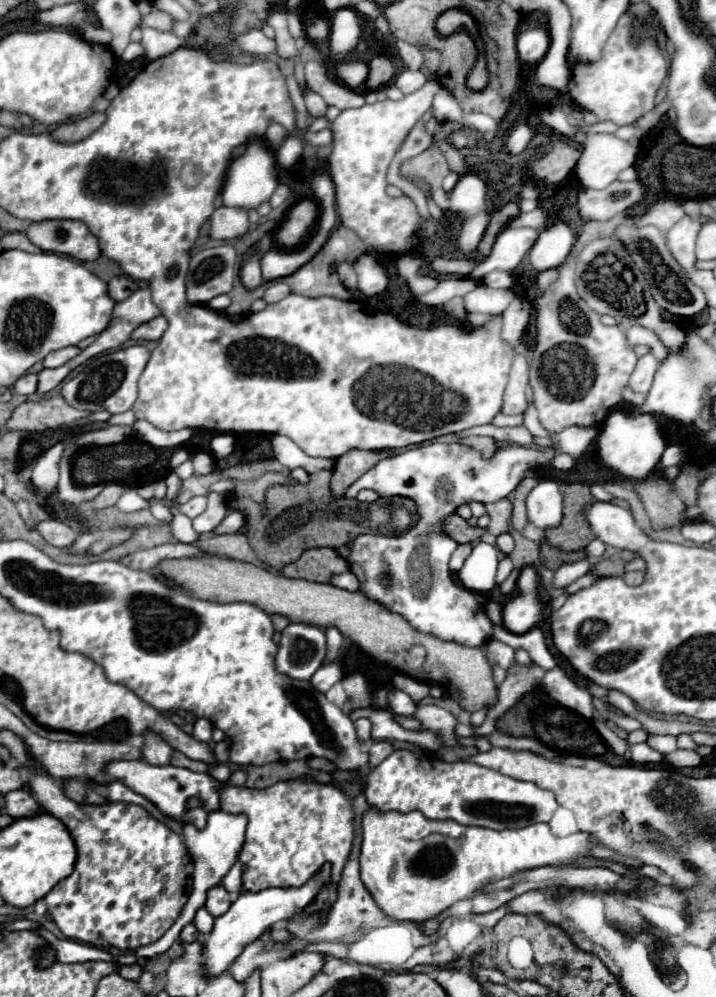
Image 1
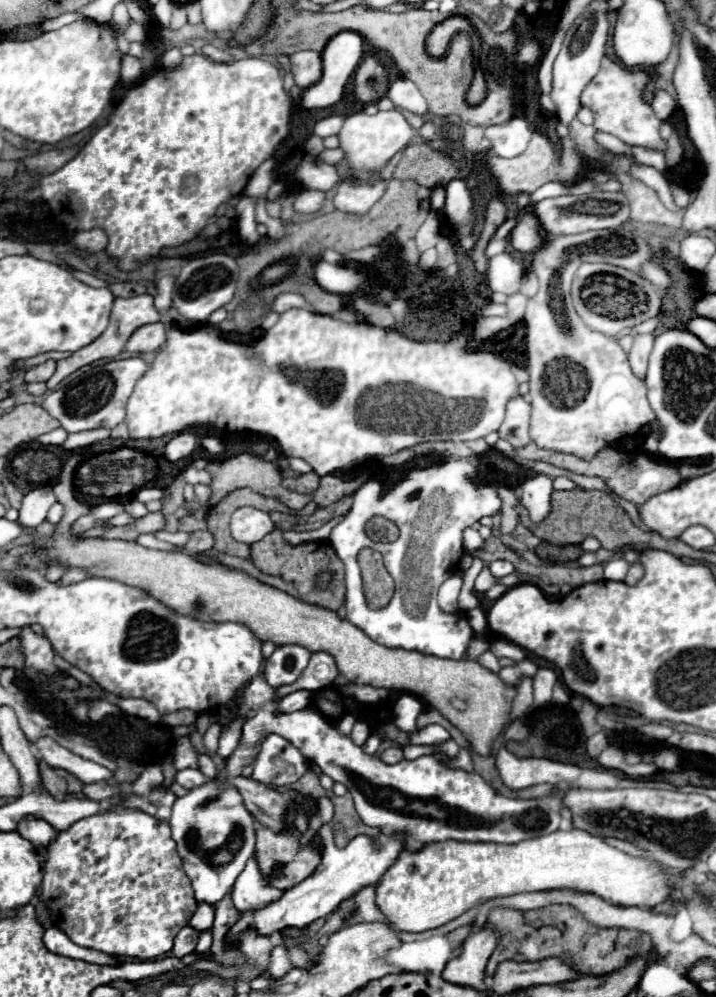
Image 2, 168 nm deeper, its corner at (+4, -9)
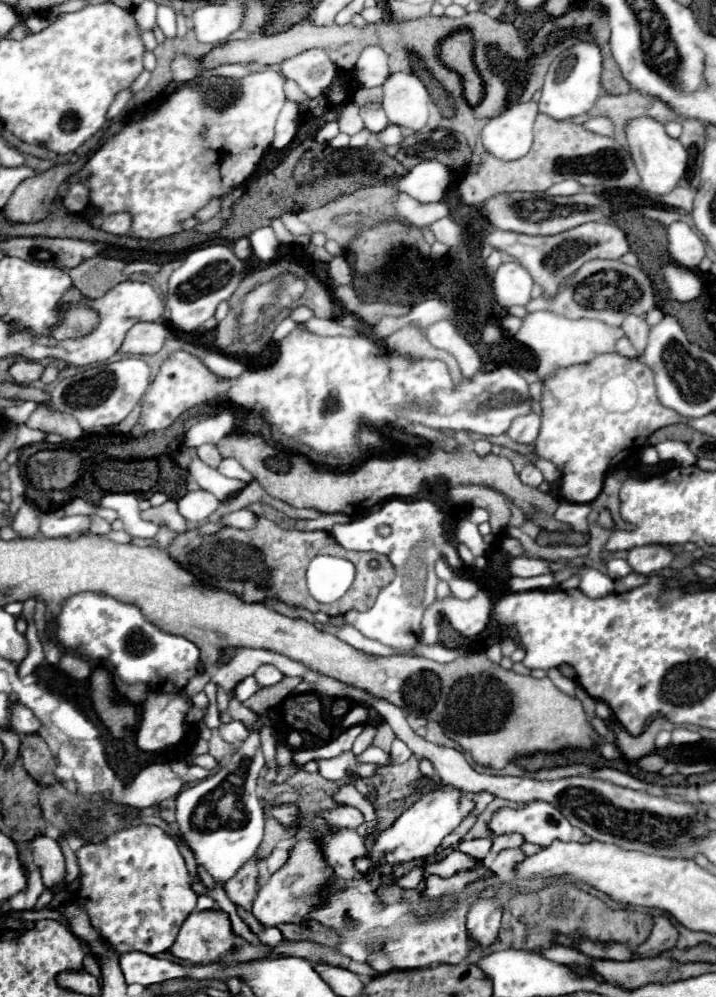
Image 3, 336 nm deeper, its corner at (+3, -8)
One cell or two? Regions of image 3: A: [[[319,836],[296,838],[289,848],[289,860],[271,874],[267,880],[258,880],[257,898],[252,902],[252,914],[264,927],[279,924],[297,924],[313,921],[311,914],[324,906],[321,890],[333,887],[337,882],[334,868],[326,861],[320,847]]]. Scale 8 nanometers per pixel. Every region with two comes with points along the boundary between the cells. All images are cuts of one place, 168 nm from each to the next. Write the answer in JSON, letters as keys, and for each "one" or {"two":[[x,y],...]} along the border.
{"A":"one"}

